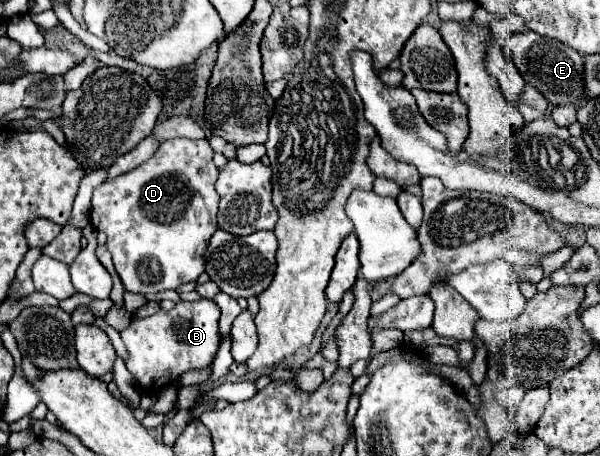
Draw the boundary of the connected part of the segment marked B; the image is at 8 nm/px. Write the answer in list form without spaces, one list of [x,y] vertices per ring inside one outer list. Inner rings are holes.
[[[200,298],[196,302],[178,300],[168,312],[158,310],[154,316],[132,320],[132,324],[120,332],[128,348],[128,370],[142,388],[160,388],[174,382],[188,370],[206,368],[218,350],[218,306],[214,300]]]

